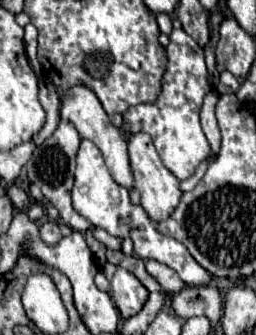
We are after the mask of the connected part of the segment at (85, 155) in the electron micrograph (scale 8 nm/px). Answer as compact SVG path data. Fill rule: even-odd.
M81 140L81 148L77 154L77 172L75 172L75 186L73 186L73 206L75 210L85 216L93 226L107 230L113 236L121 236L121 238L131 238L135 244L135 254L143 260L157 260L167 264L169 268L173 268L179 278L187 284L187 286L201 286L201 284L211 284L213 276L201 266L197 264L197 260L189 254L189 250L177 242L171 236L161 234L155 228L155 222L149 220L149 216L145 214L145 210L141 206L133 206L129 200L129 192L115 184L105 162L103 156L99 152L99 148L91 142L91 140Z

